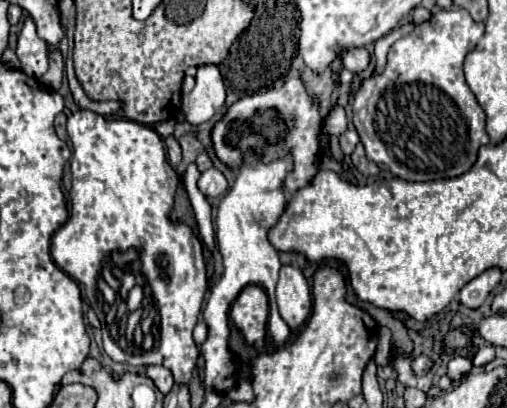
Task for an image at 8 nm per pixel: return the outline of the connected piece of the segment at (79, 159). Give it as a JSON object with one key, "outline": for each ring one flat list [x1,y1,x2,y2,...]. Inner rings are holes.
{"outline":[[80,110,68,118,68,136,72,140,72,210,66,224,52,238,52,258,86,288,90,308,102,324,104,350,114,362,130,366,160,364,174,374,176,384,188,386,200,358,192,330,198,322,208,284,200,238,186,224,170,220,178,174,166,162,164,142,152,126,128,118,104,118,88,110],[108,260,134,278,134,288,120,290,118,296,122,294,124,298,106,302,98,292,98,278]]}

